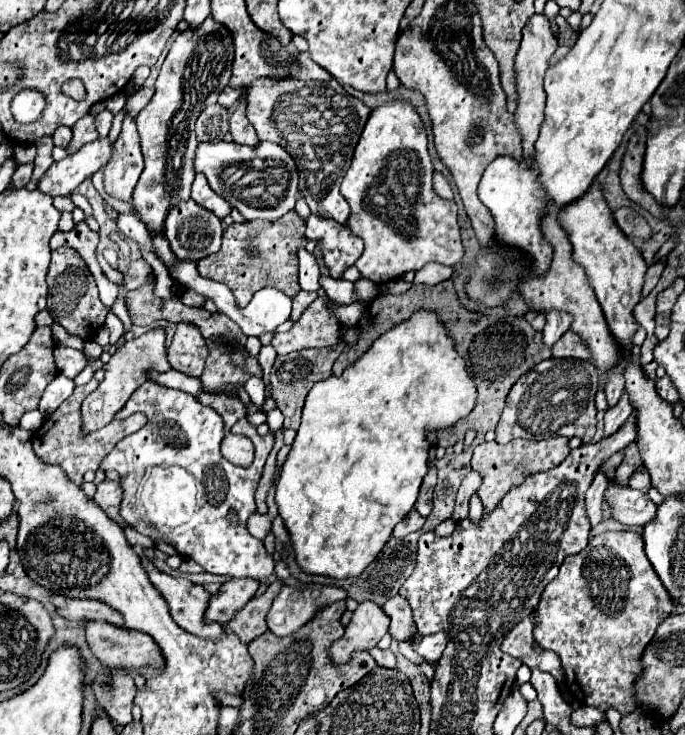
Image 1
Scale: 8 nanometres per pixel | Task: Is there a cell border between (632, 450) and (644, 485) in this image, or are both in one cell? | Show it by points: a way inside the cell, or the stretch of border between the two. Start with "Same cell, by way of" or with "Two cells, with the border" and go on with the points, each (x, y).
Two cells, with the border (628, 487), (628, 483), (631, 476), (638, 470), (641, 470), (643, 467)

